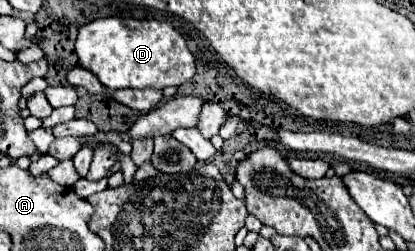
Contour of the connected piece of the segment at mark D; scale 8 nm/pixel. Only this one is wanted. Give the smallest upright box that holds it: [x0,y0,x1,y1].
[74,18,196,90]

